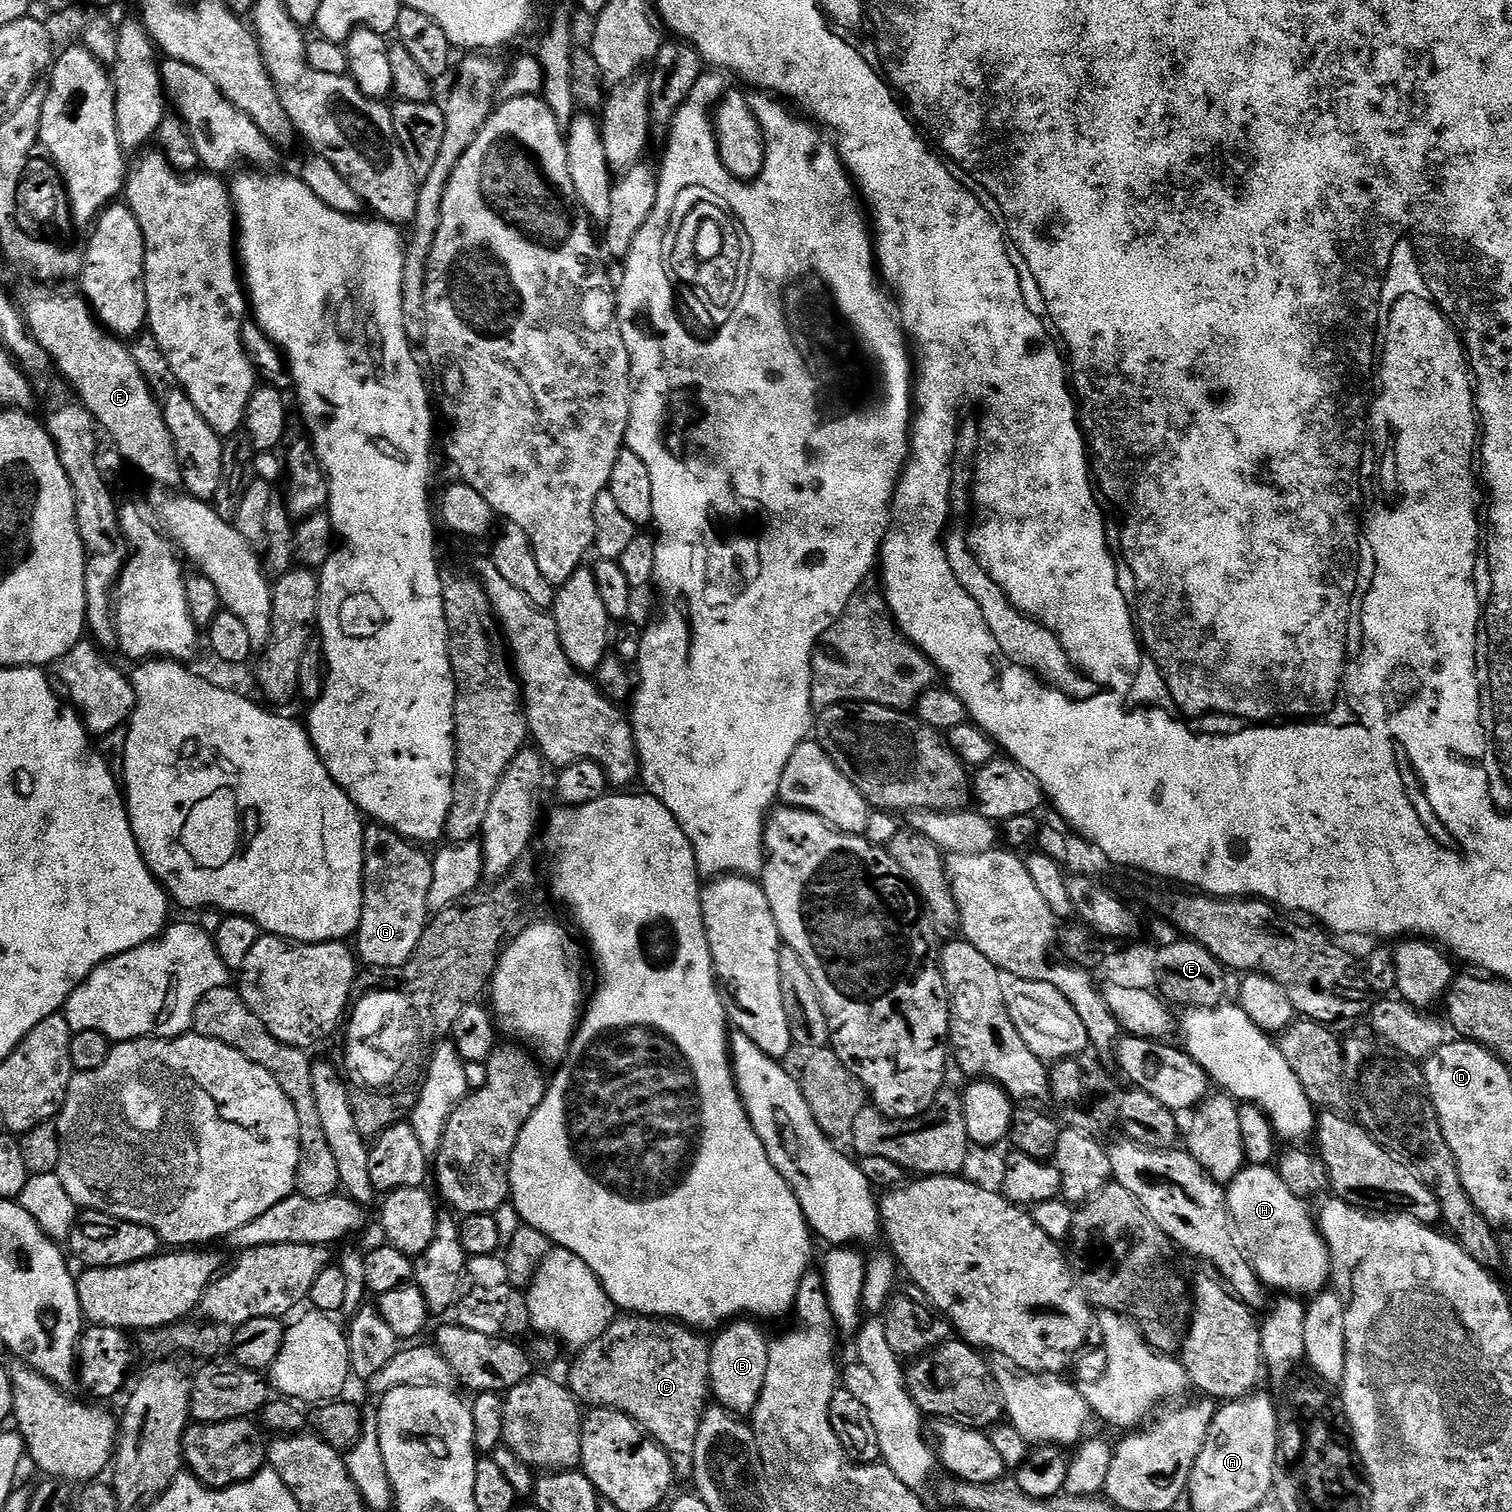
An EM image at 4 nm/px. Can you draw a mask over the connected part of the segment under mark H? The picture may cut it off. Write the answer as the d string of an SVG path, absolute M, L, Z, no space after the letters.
M1248 1164L1226 1186L1228 1209L1232 1215L1232 1227L1247 1257L1252 1262L1252 1269L1258 1274L1265 1289L1281 1288L1284 1294L1297 1298L1311 1298L1329 1287L1332 1280L1332 1255L1328 1243L1320 1233L1320 1225L1308 1213L1309 1205L1290 1194L1286 1182L1282 1182L1279 1171L1267 1164Z

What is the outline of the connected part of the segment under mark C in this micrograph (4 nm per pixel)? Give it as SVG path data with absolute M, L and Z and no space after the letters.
M624 1314L613 1320L602 1338L579 1349L580 1357L573 1362L566 1379L573 1396L585 1405L612 1408L635 1420L668 1453L677 1477L691 1477L698 1426L710 1404L710 1344L700 1336L699 1331L675 1320Z

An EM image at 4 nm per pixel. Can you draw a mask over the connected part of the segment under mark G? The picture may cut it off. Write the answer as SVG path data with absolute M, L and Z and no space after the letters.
M375 822L369 823L364 829L364 897L362 898L362 918L360 919L360 926L354 933L354 951L358 957L361 965L367 966L372 970L385 970L384 968L393 968L399 970L403 968L407 960L414 954L414 950L418 946L418 942L422 938L422 934L426 930L430 913L427 908L427 898L429 897L432 860L429 853L426 854L423 847L417 846L413 841L407 840L404 836L400 836L393 828L385 828L383 824Z

